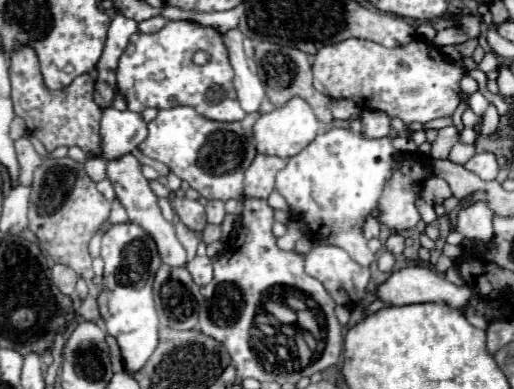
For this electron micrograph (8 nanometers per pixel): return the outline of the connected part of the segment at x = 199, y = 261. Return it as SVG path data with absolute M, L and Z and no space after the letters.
M193 257L189 263L187 263L187 269L189 273L193 275L193 281L203 287L207 285L211 279L213 279L213 259L211 257Z

